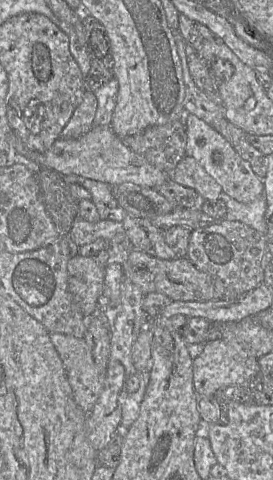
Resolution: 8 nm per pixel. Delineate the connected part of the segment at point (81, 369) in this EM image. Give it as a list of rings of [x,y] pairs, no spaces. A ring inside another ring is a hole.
[[[49,333],[72,389],[73,397],[84,413],[89,413],[104,385],[104,370],[99,368],[84,338]]]

